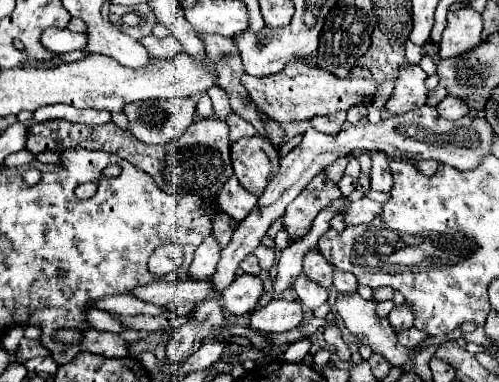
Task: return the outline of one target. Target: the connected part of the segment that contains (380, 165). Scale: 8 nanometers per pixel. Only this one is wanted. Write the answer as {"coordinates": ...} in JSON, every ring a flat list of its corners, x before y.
{"coordinates":[[376,152,372,156,372,174,370,174,370,188,378,192,390,192,392,190,392,174,388,166,388,158,382,152]]}

